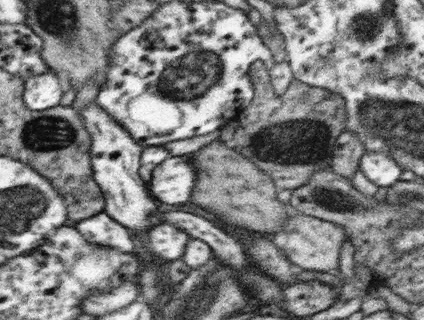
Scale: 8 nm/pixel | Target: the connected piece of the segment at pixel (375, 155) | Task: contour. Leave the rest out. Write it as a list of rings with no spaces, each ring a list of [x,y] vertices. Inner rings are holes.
[[[367,152],[360,159],[359,170],[378,187],[390,187],[399,182],[403,168],[385,152]]]

